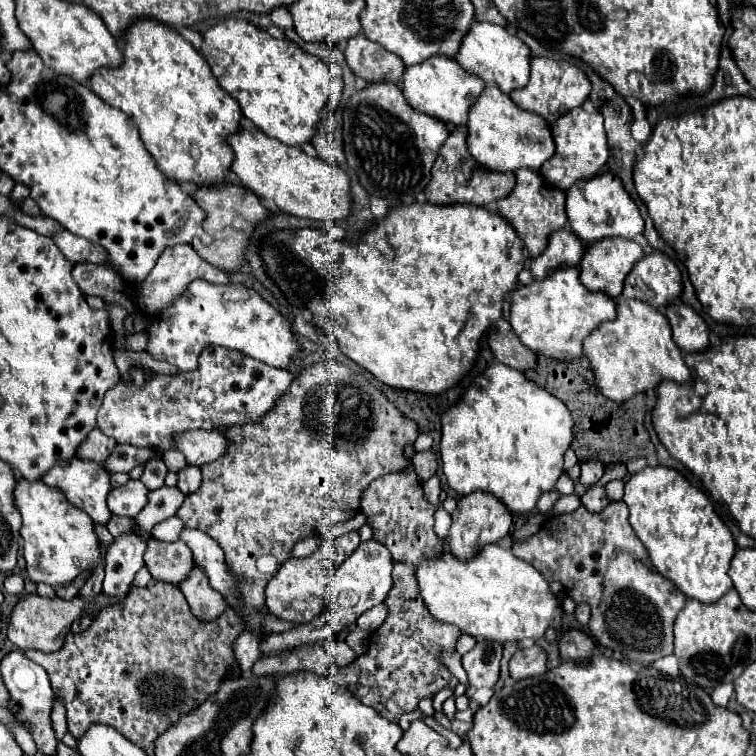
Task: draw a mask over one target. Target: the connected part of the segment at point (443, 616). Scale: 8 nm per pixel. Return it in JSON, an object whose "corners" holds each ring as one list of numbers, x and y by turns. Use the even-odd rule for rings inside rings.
{"corners":[[486,546,480,550,470,562,460,562,452,554,444,554,436,560,426,560,416,570,420,594,430,610,430,614,446,624,458,626,464,634,470,634,474,638,486,638,496,642,520,642,524,638,540,640,548,628,560,630,562,628,562,616,564,608,560,606,556,594,550,590,548,580,534,570,528,562,518,560,510,550,504,550,502,546]]}

